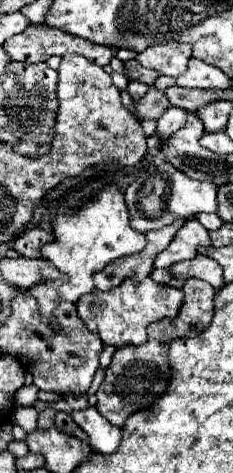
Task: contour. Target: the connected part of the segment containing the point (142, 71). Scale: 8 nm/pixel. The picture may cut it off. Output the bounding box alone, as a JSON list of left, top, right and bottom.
[125,60,159,84]

